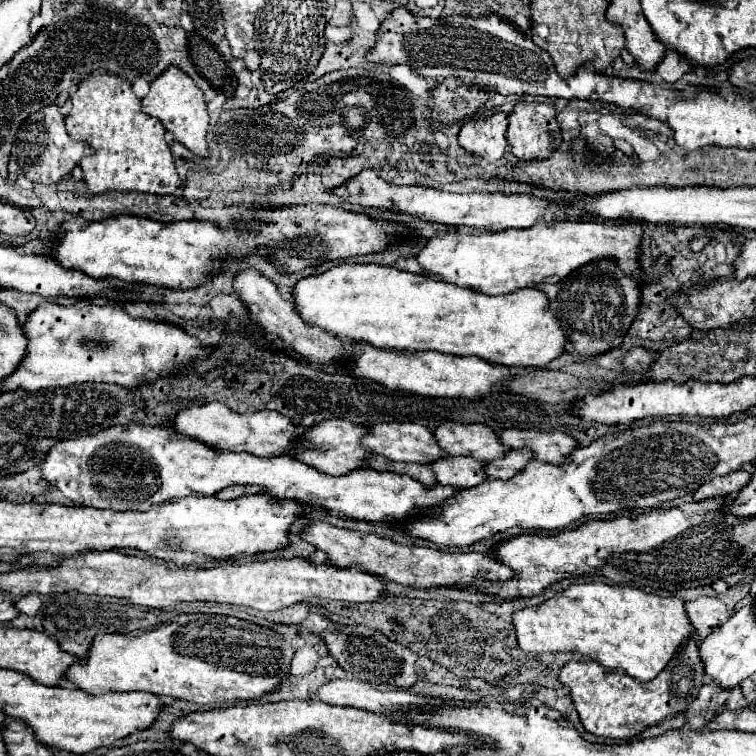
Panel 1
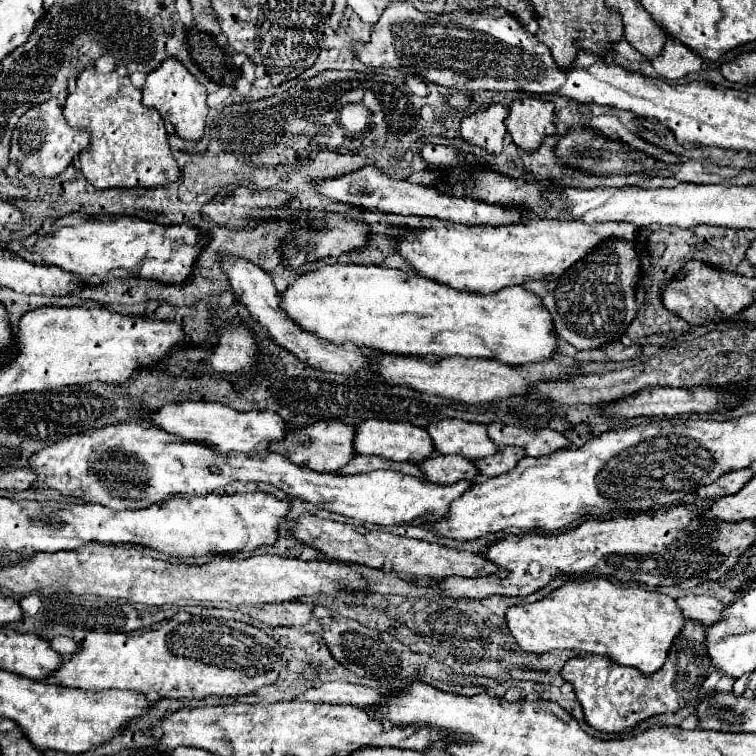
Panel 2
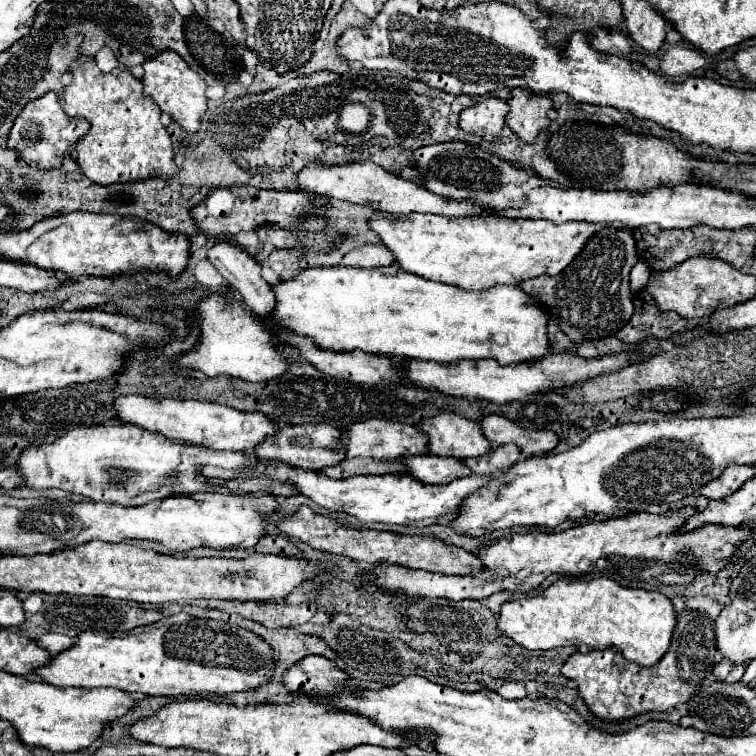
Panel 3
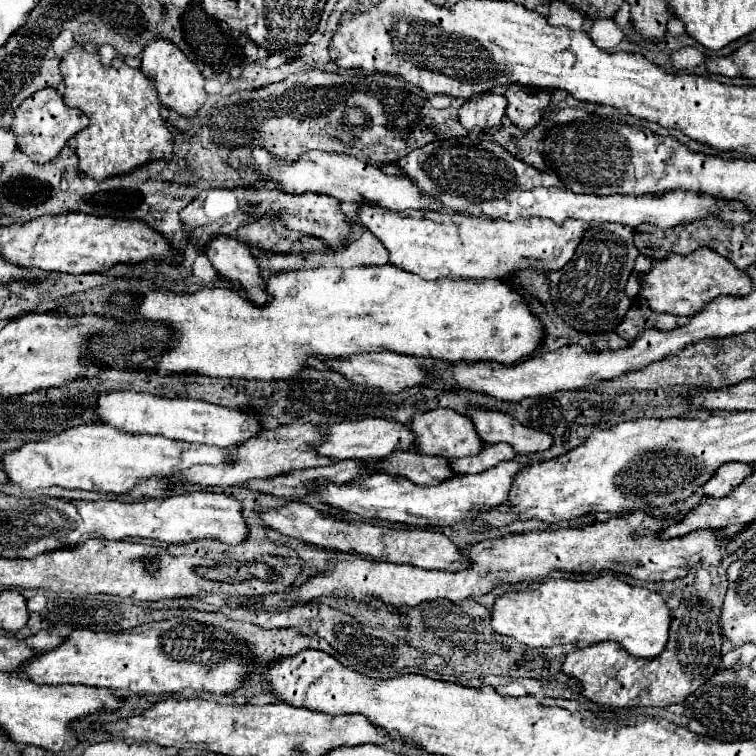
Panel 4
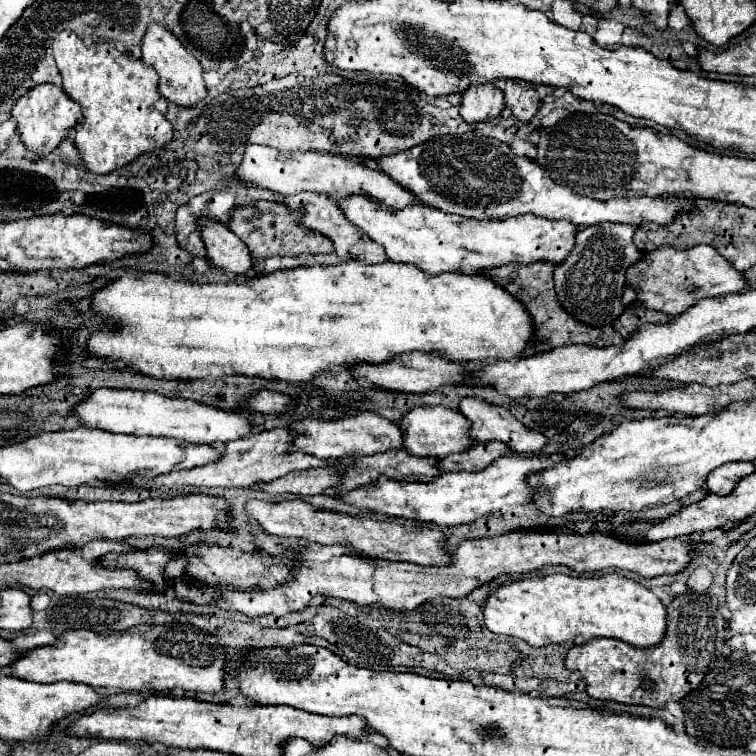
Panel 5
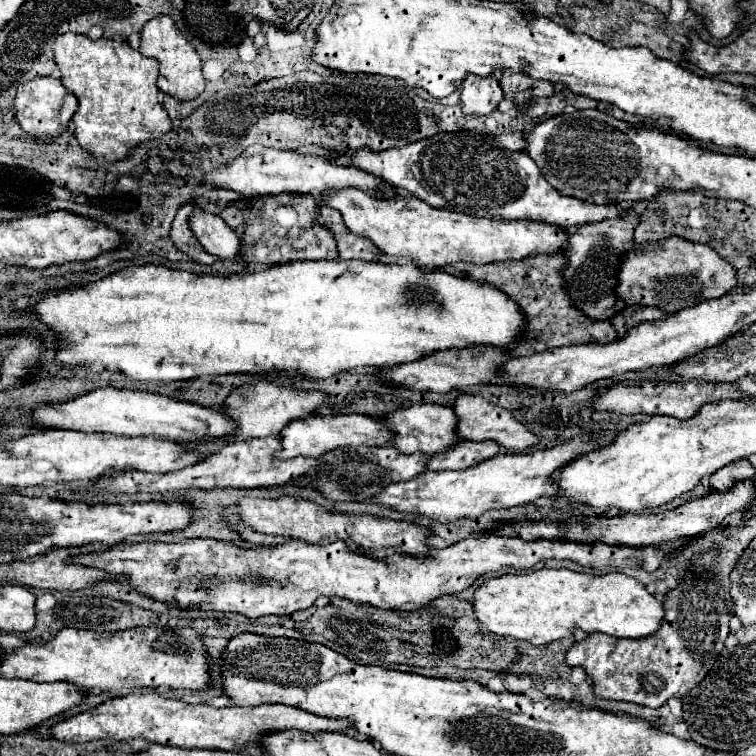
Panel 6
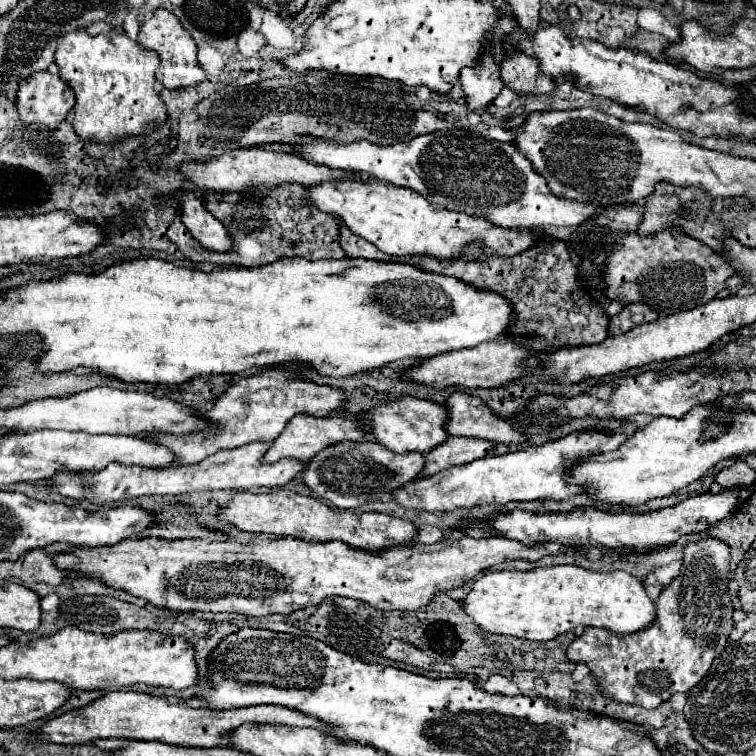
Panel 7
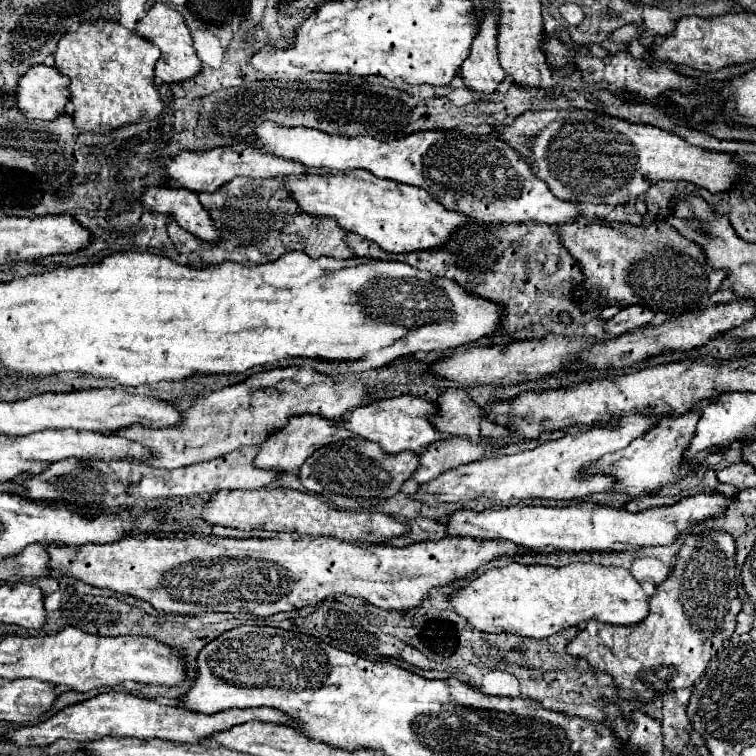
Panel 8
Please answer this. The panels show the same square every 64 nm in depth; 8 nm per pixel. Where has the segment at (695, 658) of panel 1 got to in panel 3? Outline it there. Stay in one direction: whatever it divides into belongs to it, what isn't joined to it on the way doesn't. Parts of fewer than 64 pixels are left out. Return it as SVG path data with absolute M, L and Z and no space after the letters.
M698 612L678 614L678 626L672 636L672 644L656 668L640 668L624 660L618 652L574 652L562 666L562 674L578 682L578 692L588 710L602 722L624 722L634 714L644 712L668 712L678 704L688 702L696 690L712 678L712 668L720 662L716 644L712 644L714 622Z

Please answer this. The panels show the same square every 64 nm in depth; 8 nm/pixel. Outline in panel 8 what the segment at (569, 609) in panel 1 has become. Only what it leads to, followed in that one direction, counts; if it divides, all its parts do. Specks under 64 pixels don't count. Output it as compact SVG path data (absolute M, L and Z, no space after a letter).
M508 564L504 568L492 568L472 580L468 586L460 588L456 594L450 596L452 608L460 616L464 616L474 628L482 632L494 632L494 634L518 634L528 638L548 638L564 628L578 626L586 620L596 620L602 624L612 626L634 626L640 624L648 612L648 596L644 594L640 582L626 570L626 568L614 568L614 566L598 566L598 564L568 564L562 568L552 566L520 566L520 564Z

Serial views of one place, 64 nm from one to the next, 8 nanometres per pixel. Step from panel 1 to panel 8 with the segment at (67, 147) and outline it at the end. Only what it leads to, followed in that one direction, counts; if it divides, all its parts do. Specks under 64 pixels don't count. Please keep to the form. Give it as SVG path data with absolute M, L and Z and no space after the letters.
M32 66L18 82L16 106L26 118L54 120L70 102L68 78L56 68Z

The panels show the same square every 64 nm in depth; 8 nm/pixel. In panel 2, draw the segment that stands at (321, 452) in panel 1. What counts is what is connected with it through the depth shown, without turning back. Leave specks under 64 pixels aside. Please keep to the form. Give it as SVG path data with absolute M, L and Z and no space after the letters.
M328 420L328 422L316 422L310 426L304 426L300 430L288 430L288 436L276 444L272 444L270 452L278 452L284 454L286 458L290 458L294 464L300 464L304 468L316 470L316 472L326 472L326 474L334 474L338 470L342 470L354 456L354 436L356 436L356 428L348 426L340 420Z

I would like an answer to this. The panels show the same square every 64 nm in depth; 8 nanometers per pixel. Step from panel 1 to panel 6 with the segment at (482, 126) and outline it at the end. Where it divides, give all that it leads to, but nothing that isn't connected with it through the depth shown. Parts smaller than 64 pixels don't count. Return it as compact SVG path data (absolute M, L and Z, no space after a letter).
M466 76L462 84L462 112L470 116L488 116L504 98L504 92L494 76Z

